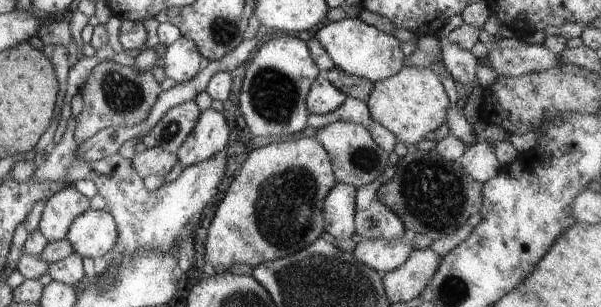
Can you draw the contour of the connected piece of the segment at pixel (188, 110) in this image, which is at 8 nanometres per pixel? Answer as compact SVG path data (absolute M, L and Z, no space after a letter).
M195 101L172 106L151 130L157 141L156 146L176 154L176 150L193 130L201 113Z

